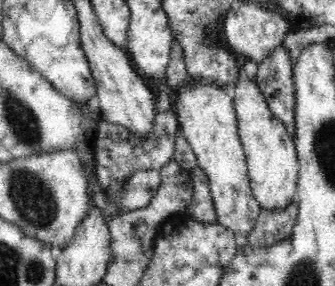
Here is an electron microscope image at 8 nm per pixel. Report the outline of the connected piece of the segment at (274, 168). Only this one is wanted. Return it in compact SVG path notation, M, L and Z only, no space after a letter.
M242 79L231 92L254 199L262 209L283 210L295 201L298 185L300 162L294 138L289 135L282 120L271 112L254 80Z

